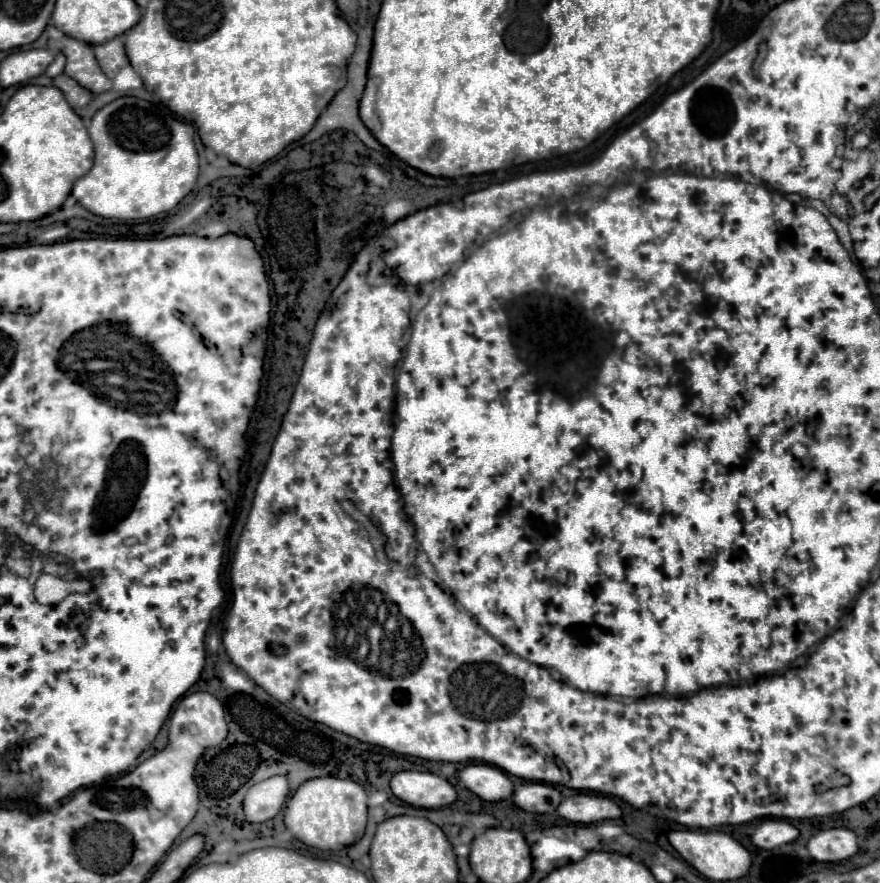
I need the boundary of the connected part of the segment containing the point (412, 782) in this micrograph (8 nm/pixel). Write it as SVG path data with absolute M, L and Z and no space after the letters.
M400 771L390 779L390 789L404 803L422 809L440 809L456 801L454 787L434 773Z

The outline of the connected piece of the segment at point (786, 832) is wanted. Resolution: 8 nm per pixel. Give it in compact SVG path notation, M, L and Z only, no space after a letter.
M764 819L752 833L752 843L760 849L774 849L792 843L798 837L798 829L784 819Z

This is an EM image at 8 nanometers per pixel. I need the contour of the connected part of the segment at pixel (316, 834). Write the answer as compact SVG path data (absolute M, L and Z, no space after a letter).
M338 777L310 779L302 783L288 799L284 811L286 829L302 843L316 849L340 849L348 847L364 835L366 827L366 791L350 781Z

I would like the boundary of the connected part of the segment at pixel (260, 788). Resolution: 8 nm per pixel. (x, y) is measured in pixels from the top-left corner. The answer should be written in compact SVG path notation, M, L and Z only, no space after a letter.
M270 777L252 785L244 797L244 819L248 823L264 823L272 819L288 797L286 777Z

